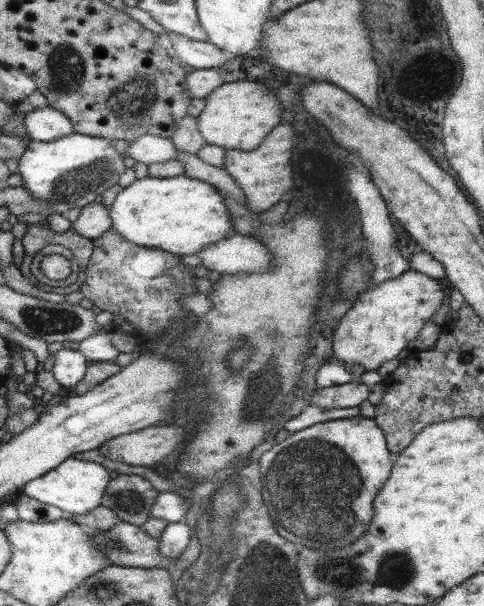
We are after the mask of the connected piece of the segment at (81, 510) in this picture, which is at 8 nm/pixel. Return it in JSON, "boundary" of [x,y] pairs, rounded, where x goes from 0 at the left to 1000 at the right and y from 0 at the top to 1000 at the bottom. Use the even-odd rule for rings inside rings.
{"boundary":[[[147,752],[132,764],[122,766],[105,779],[48,799],[43,815],[85,830],[118,837],[128,845],[167,850],[192,843],[213,822],[215,809],[233,782],[209,766],[159,759]]]}

